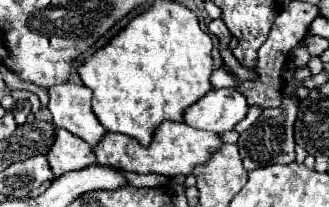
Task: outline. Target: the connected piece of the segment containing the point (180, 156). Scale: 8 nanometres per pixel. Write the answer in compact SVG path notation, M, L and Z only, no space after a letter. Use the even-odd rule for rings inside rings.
M161 122L161 126L153 132L153 140L147 148L125 134L107 132L101 138L101 142L97 142L93 152L97 156L97 162L103 166L113 166L113 168L121 168L121 170L129 170L129 172L137 172L137 174L149 174L149 172L163 174L163 176L171 178L177 174L189 176L191 170L197 164L203 164L207 158L211 158L211 154L219 146L221 146L221 140L213 132L191 128L185 122Z

